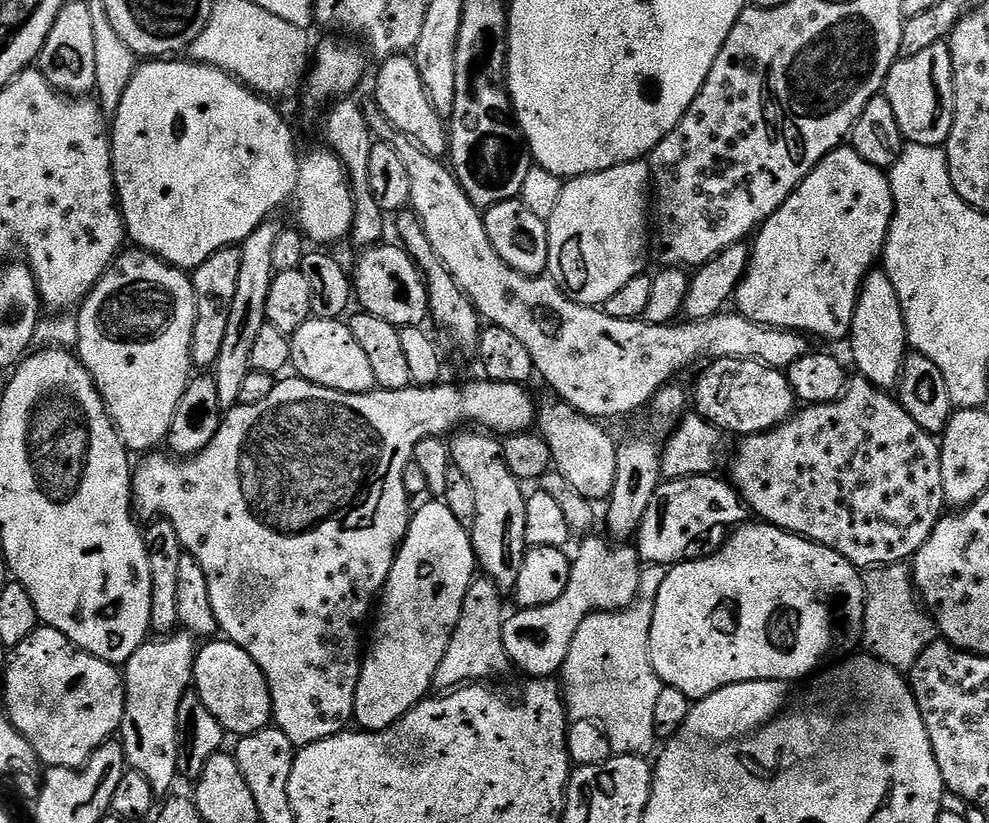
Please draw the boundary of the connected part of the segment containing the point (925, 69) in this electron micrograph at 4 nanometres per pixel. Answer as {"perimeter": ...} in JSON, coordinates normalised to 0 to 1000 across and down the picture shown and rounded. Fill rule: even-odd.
{"perimeter":[[[951,51],[923,69],[907,73],[896,95],[892,115],[900,124],[918,175],[945,180],[958,176],[967,137],[962,57]]]}

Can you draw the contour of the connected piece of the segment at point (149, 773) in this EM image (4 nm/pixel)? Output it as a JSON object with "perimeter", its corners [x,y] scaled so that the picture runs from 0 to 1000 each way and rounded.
{"perimeter":[[[179,765],[147,778],[131,803],[131,933],[152,950],[159,970],[171,966],[174,947],[180,943],[180,858],[195,835],[199,791],[199,774]]]}

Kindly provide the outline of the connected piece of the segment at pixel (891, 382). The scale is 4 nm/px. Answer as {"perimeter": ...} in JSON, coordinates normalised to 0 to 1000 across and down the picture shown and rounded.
{"perimeter":[[[883,328],[872,343],[870,361],[863,377],[859,414],[865,451],[875,457],[886,471],[902,474],[910,465],[910,450],[919,426],[916,391],[912,386],[912,372],[908,367],[908,352],[893,328]]]}

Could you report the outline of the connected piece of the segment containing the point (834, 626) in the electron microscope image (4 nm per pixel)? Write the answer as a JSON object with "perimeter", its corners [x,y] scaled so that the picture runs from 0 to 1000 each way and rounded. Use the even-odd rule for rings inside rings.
{"perimeter":[[[753,634],[740,649],[741,651],[721,676],[712,676],[709,680],[696,678],[678,687],[669,707],[669,717],[665,717],[661,731],[661,751],[657,761],[657,804],[668,832],[690,838],[690,843],[694,843],[701,853],[739,831],[763,826],[809,826],[812,821],[819,820],[844,787],[853,787],[865,778],[867,781],[874,767],[874,701],[871,691],[865,690],[858,680],[851,678],[851,673],[847,673],[842,666],[825,661],[822,656],[815,656],[812,651],[804,651],[802,646],[793,646],[790,642],[771,634]]]}

